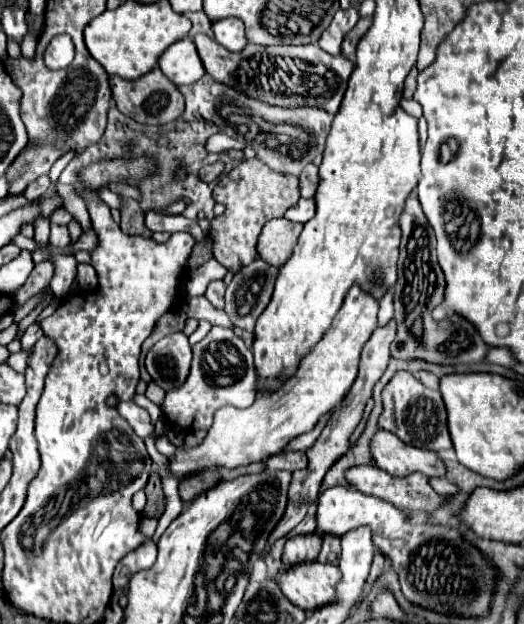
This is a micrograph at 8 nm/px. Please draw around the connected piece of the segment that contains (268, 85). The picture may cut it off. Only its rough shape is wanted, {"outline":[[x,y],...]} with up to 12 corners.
{"outline":[[194,43],[206,73],[262,103],[334,115],[354,63],[316,43]]}

